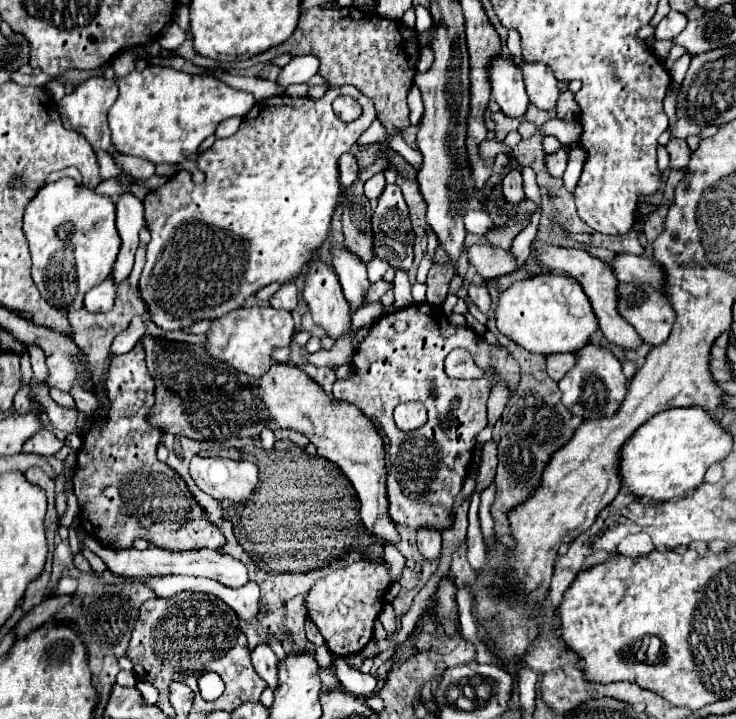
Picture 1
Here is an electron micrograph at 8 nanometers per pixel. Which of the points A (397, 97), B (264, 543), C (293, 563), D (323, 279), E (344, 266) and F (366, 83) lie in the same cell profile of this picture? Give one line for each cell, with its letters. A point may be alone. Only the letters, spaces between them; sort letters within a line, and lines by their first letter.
A F
B C
D
E

